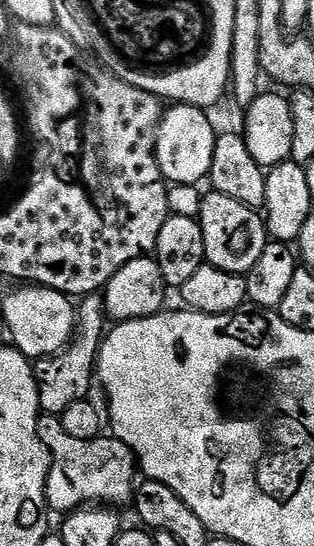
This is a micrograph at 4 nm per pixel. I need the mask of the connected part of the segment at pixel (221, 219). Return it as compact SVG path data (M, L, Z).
M211 191L204 196L197 220L201 227L201 235L205 235L206 264L221 271L245 275L251 270L253 263L261 259L261 251L265 251L269 240L267 223L262 212L237 199L229 199L229 195Z

